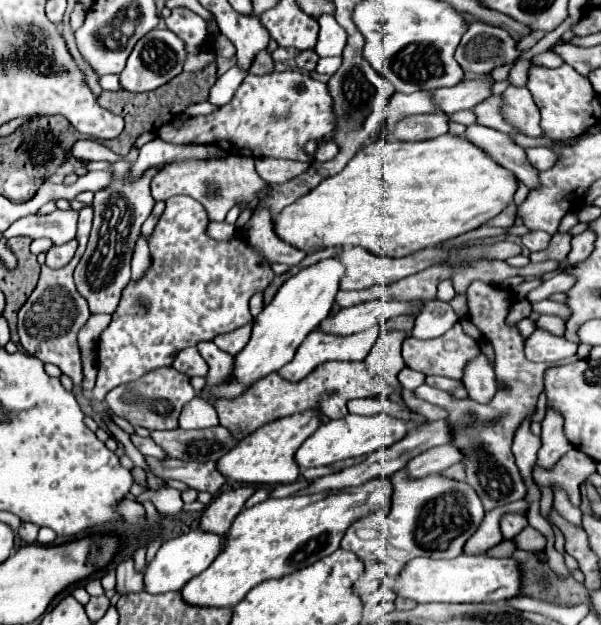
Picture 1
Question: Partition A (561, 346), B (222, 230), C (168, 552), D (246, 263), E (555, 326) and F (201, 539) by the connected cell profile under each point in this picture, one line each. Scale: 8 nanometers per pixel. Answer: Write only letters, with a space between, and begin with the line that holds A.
A
B
C F
D
E

